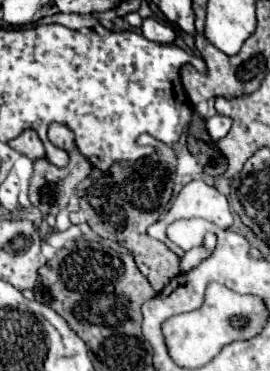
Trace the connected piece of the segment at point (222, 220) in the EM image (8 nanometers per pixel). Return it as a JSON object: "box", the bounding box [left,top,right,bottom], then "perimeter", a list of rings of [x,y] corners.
{"box":[148,168,232,258],"perimeter":[[[203,168],[202,177],[192,180],[190,184],[186,184],[186,186],[182,188],[182,192],[178,194],[178,198],[174,200],[172,208],[168,210],[168,214],[166,214],[162,220],[158,220],[156,224],[152,224],[152,226],[148,228],[148,236],[164,242],[164,244],[180,258],[178,246],[176,246],[174,242],[168,242],[168,238],[166,238],[166,226],[172,224],[174,220],[180,220],[180,218],[204,218],[204,220],[210,220],[210,222],[218,222],[218,226],[222,226],[222,228],[228,228],[228,226],[232,224],[232,214],[230,214],[230,206],[228,206],[226,195],[230,193],[231,185],[232,181],[225,178],[224,175],[214,178],[214,176],[206,174]]]}

